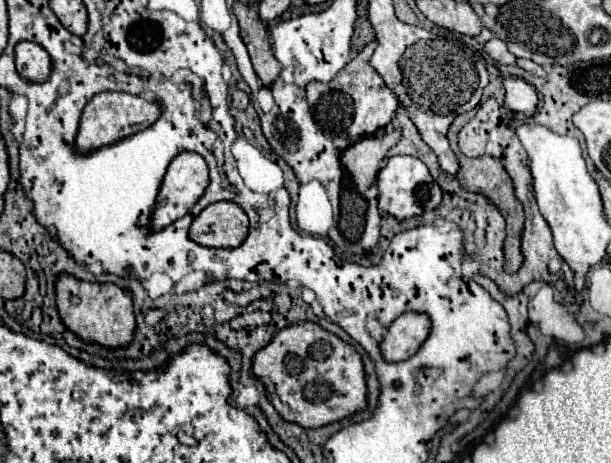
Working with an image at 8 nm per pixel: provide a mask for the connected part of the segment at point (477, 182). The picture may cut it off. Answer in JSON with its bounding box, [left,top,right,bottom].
[448,116,524,274]

